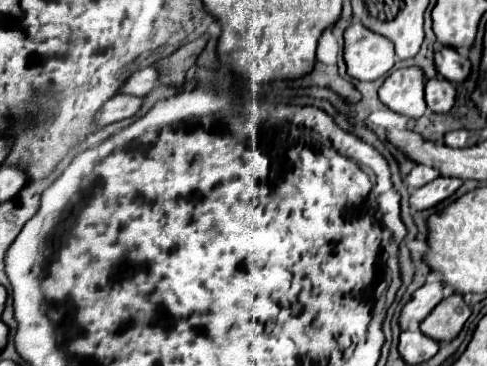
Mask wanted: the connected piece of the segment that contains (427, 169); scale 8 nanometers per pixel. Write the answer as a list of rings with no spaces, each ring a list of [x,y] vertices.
[[[417,165],[409,175],[407,175],[407,185],[409,187],[413,187],[413,189],[417,189],[417,187],[423,187],[423,185],[427,185],[427,183],[431,183],[433,179],[437,179],[441,173],[435,169],[435,167],[431,167],[431,165]]]

